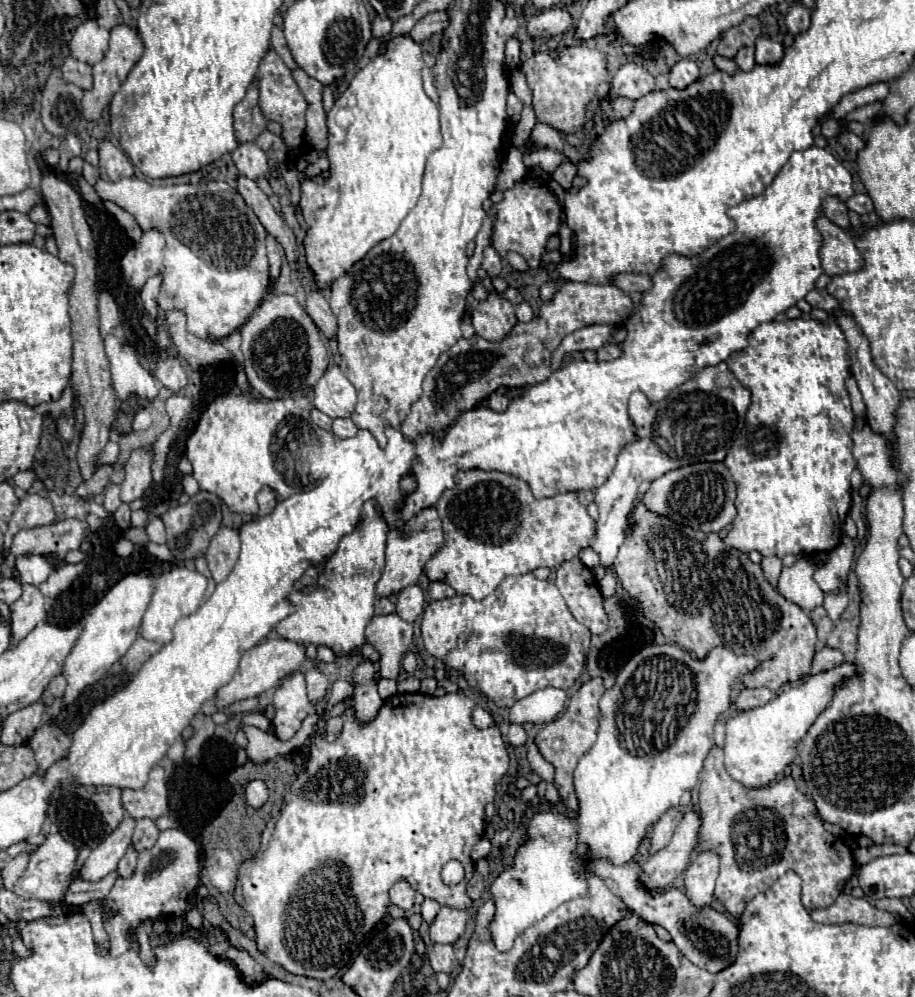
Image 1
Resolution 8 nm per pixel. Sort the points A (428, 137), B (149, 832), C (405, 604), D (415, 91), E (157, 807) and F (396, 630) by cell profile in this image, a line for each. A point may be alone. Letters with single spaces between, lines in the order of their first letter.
A D
B
C
E
F

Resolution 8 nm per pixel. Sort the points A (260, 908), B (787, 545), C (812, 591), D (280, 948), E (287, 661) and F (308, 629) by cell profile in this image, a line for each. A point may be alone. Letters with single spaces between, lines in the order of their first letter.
A D
B
C
E
F

